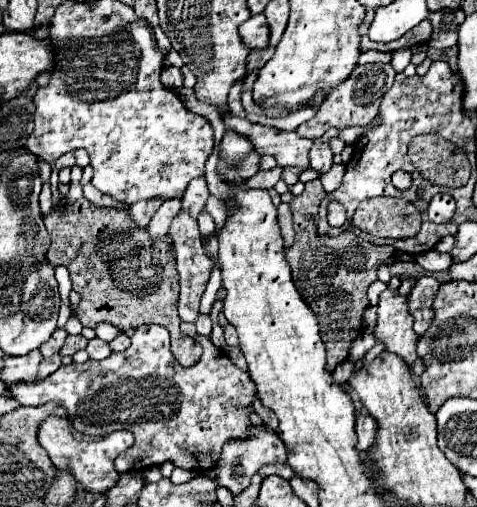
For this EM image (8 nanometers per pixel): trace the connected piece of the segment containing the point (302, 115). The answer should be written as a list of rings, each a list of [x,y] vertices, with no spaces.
[[[306,107],[290,113],[285,117],[268,117],[265,115],[248,113],[247,119],[251,122],[274,127],[278,130],[295,131],[301,124],[313,118],[317,111],[317,107]]]

